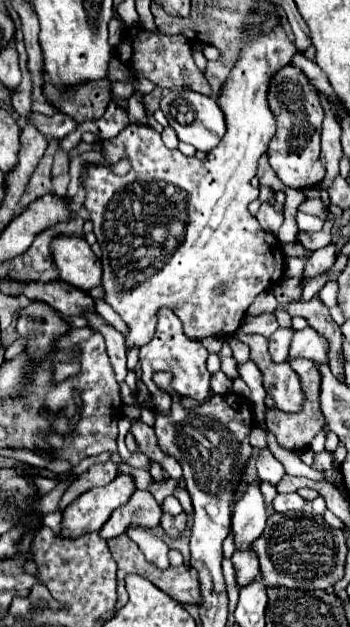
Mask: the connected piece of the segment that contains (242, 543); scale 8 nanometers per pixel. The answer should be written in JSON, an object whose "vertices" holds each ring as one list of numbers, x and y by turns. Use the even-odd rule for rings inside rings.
{"vertices":[[257,478,247,486,245,494,237,500,231,516,235,544,239,550,249,550,251,542,259,538,259,534,265,530,267,516,269,512,267,512,263,494,259,490,259,478]]}

